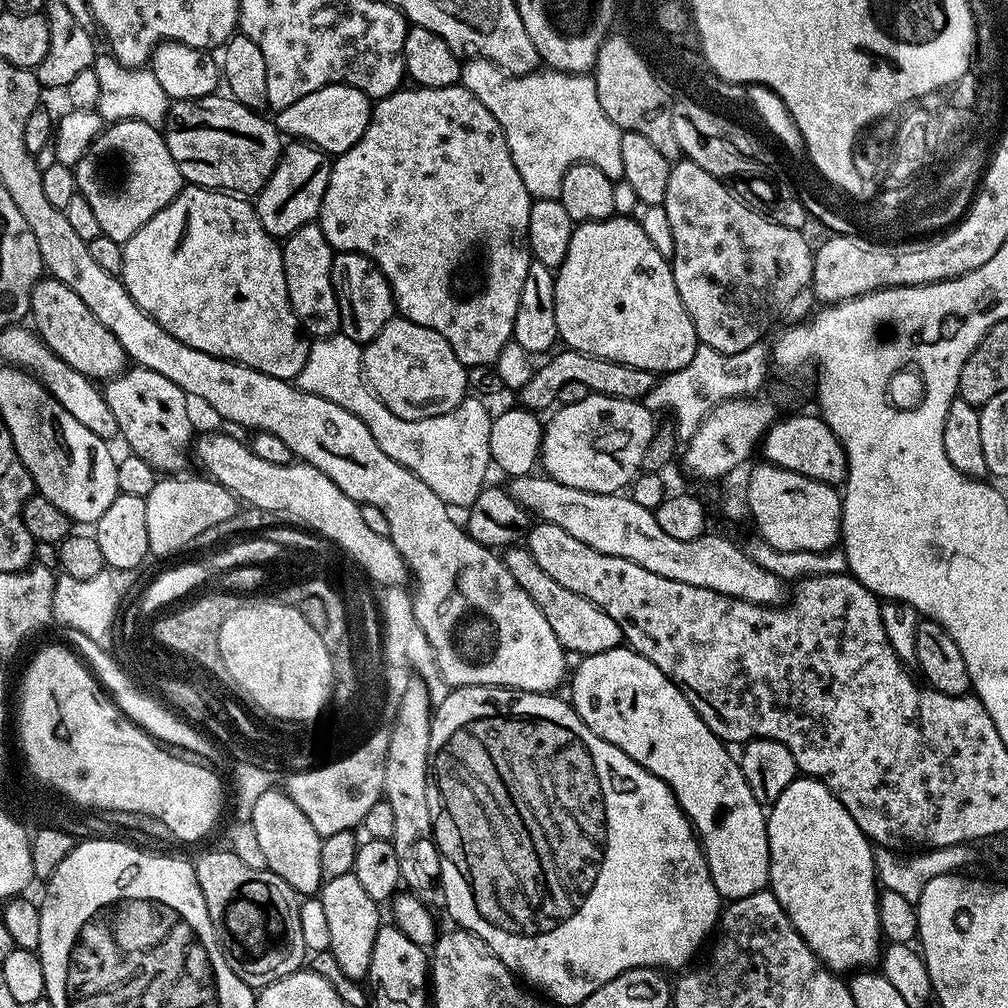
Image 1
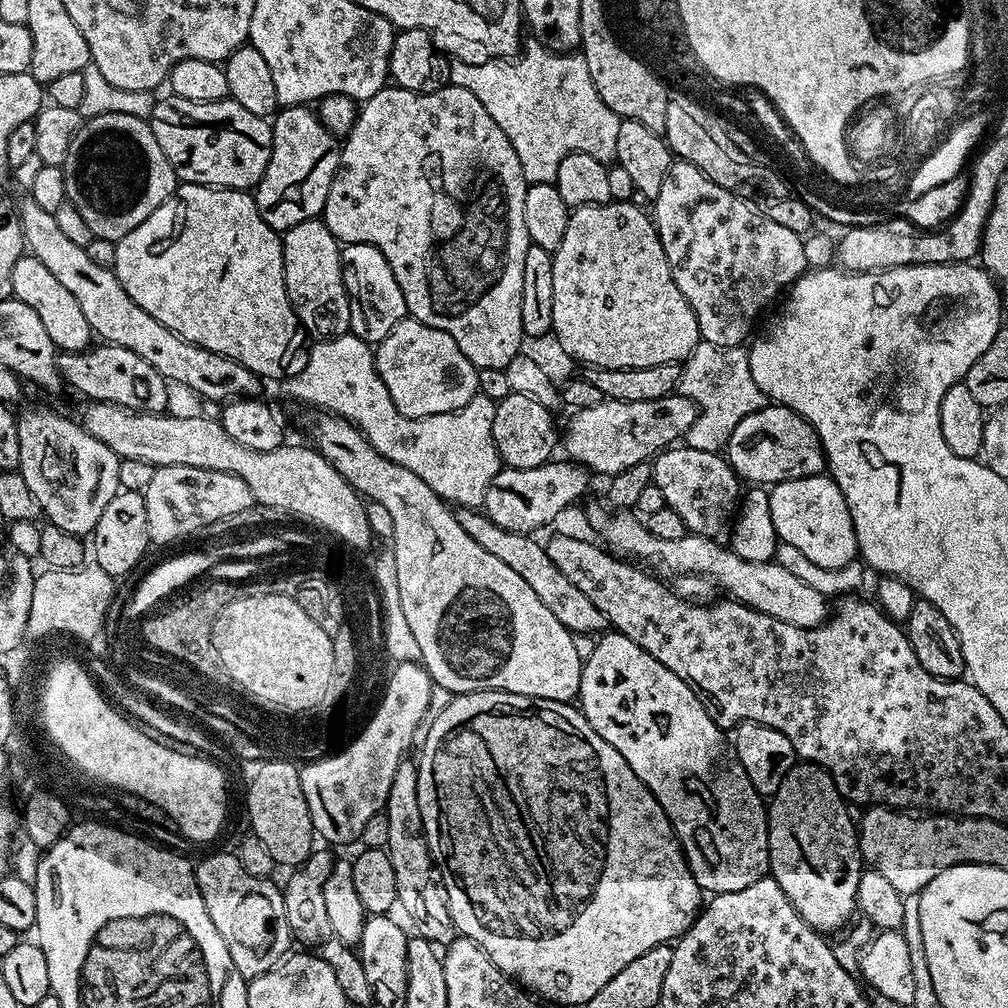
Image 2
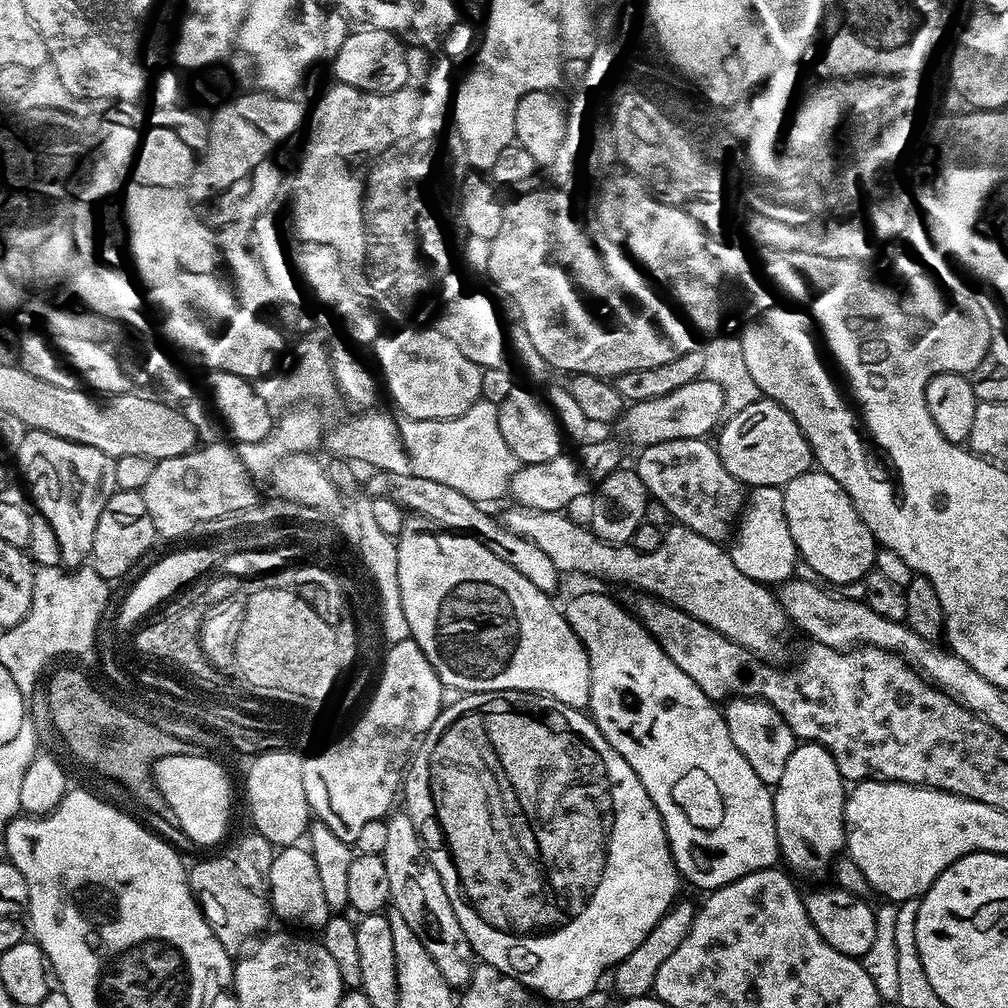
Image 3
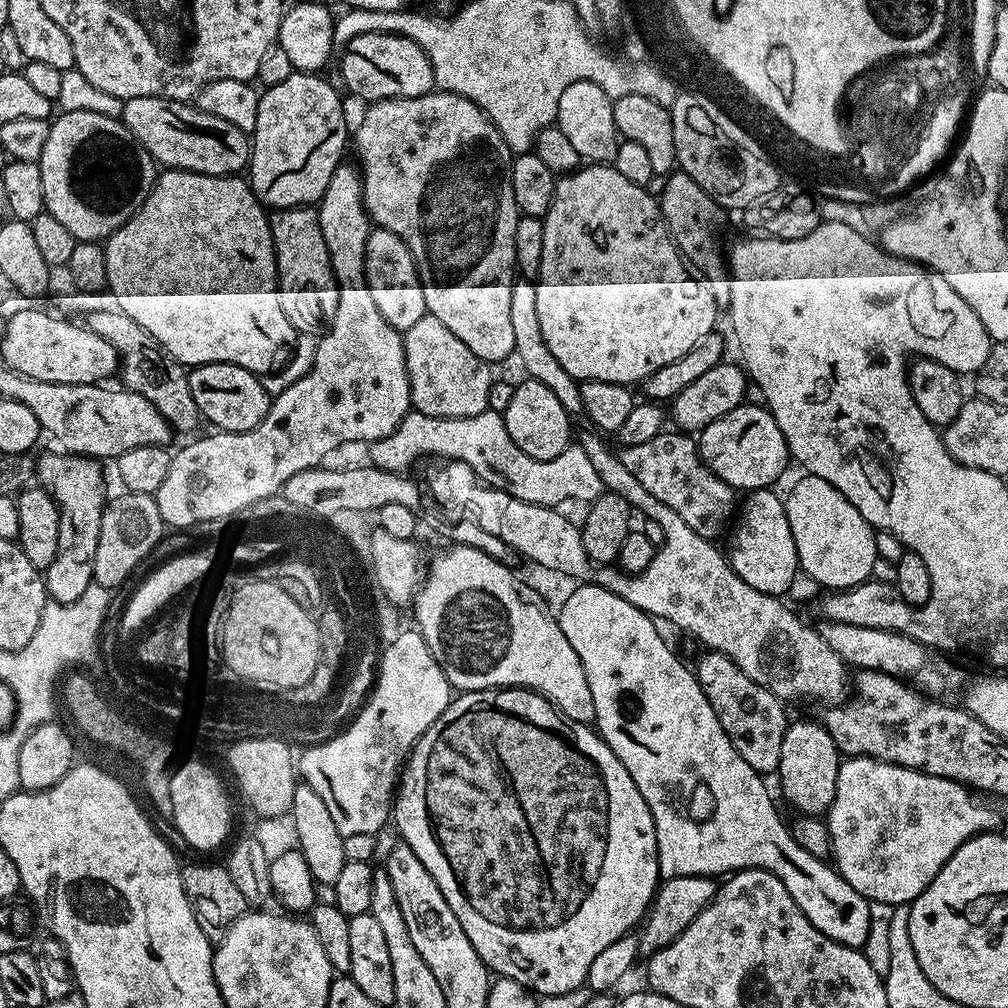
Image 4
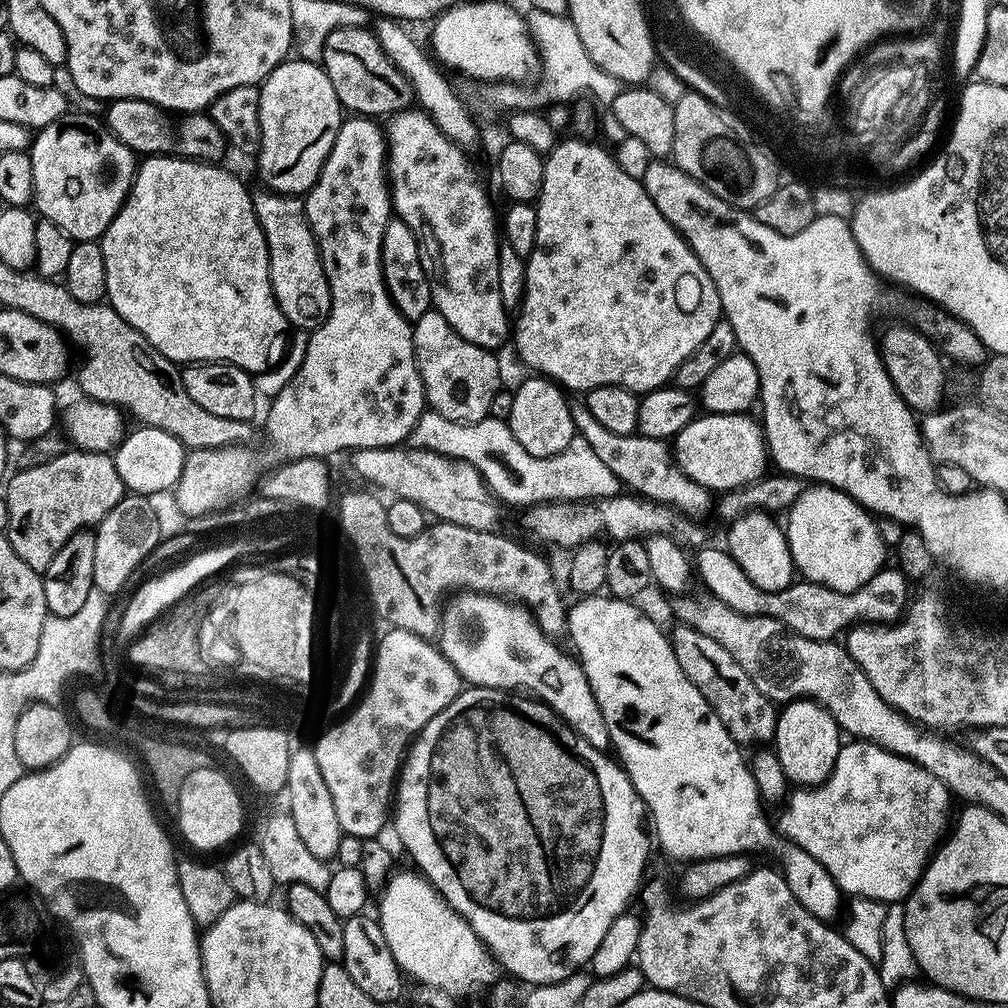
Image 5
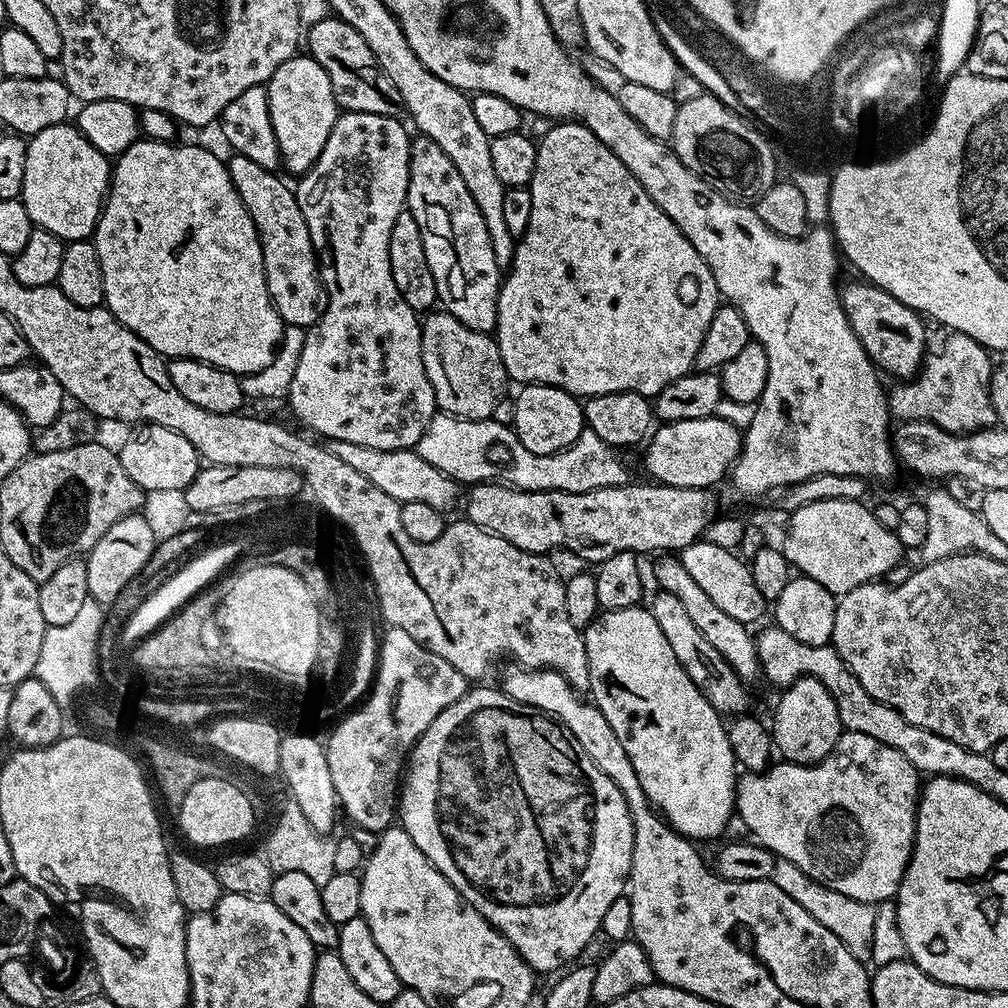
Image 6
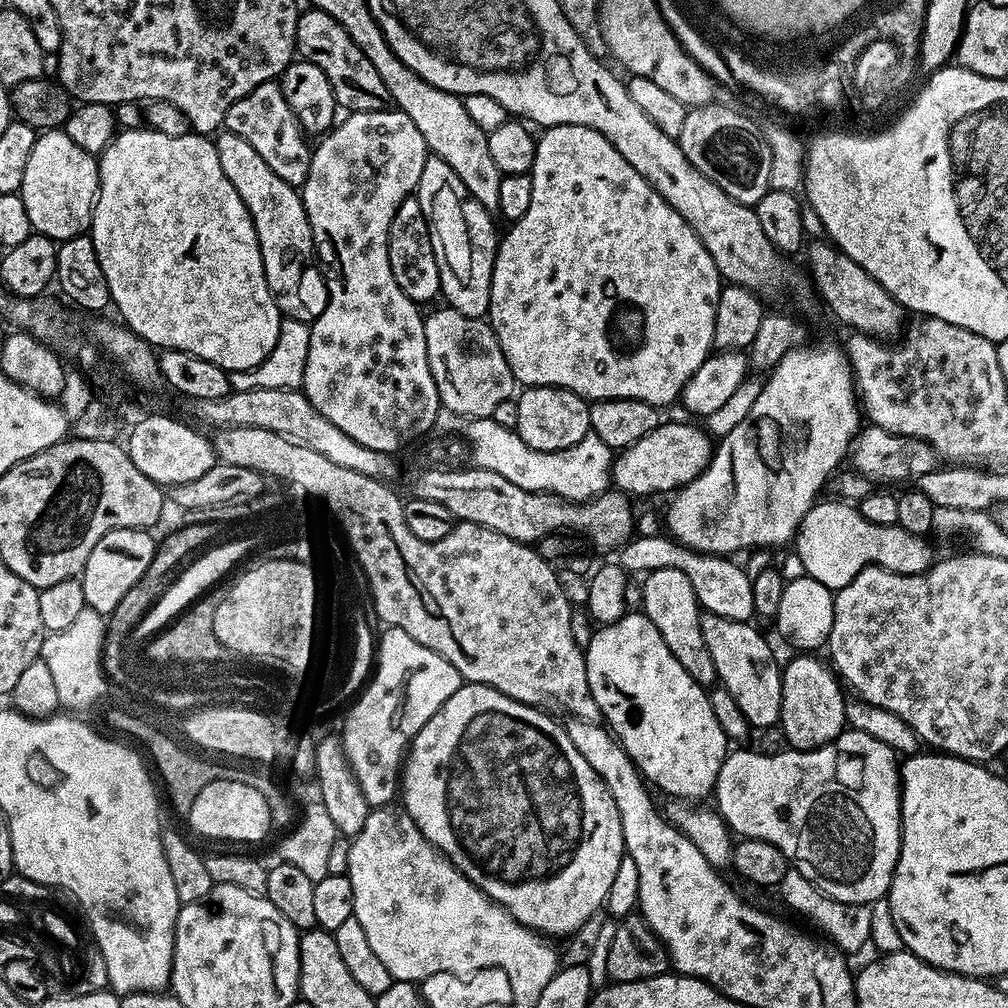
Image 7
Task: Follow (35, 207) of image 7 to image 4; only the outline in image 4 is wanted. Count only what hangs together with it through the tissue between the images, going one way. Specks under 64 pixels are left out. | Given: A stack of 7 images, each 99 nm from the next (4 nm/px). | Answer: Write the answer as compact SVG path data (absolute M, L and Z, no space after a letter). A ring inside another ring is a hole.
M86 110L60 112L51 121L52 129L46 138L46 146L40 159L44 206L47 212L54 214L77 242L104 242L138 211L142 202L156 184L158 165L150 153L136 141L134 134L123 119L94 114Z

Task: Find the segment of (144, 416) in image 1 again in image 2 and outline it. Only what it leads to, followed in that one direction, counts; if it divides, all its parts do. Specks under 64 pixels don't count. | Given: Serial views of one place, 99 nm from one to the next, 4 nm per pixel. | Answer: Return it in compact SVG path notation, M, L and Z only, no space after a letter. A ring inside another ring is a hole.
M100 342L83 352L60 352L56 364L60 368L61 381L74 391L89 396L89 401L117 404L131 412L160 414L166 409L167 380L150 366L150 362L138 358L134 350L126 350L126 346Z

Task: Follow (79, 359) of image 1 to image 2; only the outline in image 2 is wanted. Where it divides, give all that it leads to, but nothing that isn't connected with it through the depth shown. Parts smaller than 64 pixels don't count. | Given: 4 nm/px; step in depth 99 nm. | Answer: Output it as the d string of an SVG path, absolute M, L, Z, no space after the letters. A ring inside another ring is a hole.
M25 254L14 262L12 296L26 302L26 306L38 314L46 334L50 334L50 342L54 342L60 352L83 352L93 343L94 333L90 322L86 322L86 314L82 314L82 306L78 306L74 294L70 294L70 290L66 290L66 286L62 286L38 258Z

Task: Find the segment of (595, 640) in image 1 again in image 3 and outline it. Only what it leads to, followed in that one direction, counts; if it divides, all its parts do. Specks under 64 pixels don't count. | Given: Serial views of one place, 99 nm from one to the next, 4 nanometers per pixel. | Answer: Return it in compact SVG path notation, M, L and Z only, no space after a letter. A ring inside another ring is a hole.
M373 471L371 475L372 477L369 475L366 480L366 491L369 495L390 498L402 509L423 518L429 525L435 526L437 529L471 534L475 540L482 542L482 546L486 546L486 550L490 550L490 554L502 558L502 562L506 562L506 566L514 566L514 570L518 570L518 574L522 574L522 578L534 582L534 586L538 586L538 590L549 594L555 593L558 571L550 557L534 542L507 529L496 516L492 517L484 509L487 507L466 498L466 494L462 494L450 486L442 486L442 482L431 481L430 478L414 478L414 474L390 474L378 471Z

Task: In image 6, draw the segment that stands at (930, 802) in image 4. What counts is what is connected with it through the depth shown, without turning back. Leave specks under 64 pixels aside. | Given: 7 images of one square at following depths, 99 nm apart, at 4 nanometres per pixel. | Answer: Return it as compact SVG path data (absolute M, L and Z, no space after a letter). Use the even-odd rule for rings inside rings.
M845 731L840 741L834 746L834 750L826 759L818 764L789 764L787 762L776 762L764 769L762 772L749 772L741 775L736 782L736 807L735 815L740 816L742 823L748 827L747 835L755 843L768 848L773 856L786 859L798 866L809 878L816 880L823 888L829 888L844 894L849 898L857 899L858 902L870 905L881 904L884 900L891 900L896 895L898 886L904 877L906 866L912 857L912 844L916 840L916 805L922 795L922 776L917 772L915 766L905 756L898 754L890 746L870 738L866 734Z

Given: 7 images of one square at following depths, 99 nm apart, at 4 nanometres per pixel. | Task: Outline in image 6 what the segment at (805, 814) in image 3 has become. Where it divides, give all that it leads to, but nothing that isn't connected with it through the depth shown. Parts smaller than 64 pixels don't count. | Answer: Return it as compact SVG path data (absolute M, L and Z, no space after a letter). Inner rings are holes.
M804 676L801 680L795 680L779 693L780 701L776 704L776 713L770 719L770 731L772 742L777 753L780 752L789 764L818 764L826 759L834 750L834 746L840 741L842 725L838 706L813 676Z

